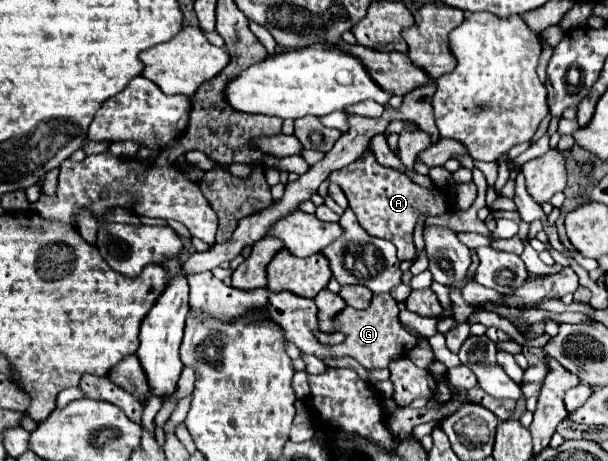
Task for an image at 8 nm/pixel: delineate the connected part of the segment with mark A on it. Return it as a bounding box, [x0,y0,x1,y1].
[329,149,451,261]

